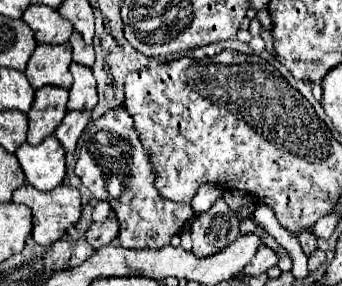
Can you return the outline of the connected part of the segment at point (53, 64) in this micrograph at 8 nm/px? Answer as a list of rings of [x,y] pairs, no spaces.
[[[37,44],[31,60],[27,62],[25,76],[29,84],[37,90],[47,84],[71,88],[73,76],[69,72],[71,46],[69,44]]]

